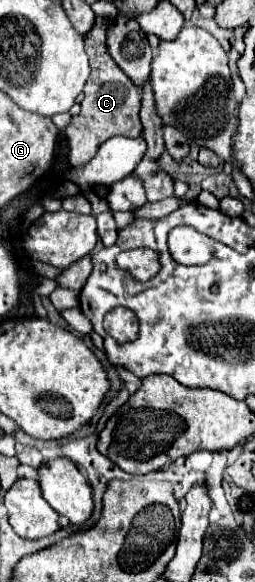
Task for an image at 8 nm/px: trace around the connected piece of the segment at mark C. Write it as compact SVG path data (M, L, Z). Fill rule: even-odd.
M97 17L93 29L85 35L85 51L89 55L91 65L91 77L85 83L85 99L81 101L81 113L71 119L69 127L65 129L67 141L69 141L69 163L73 167L87 163L95 157L99 145L107 141L109 137L123 135L123 137L139 137L141 135L141 119L139 119L139 87L121 71L121 67L113 61L113 57L107 51L105 45L105 33L107 33L107 19Z

